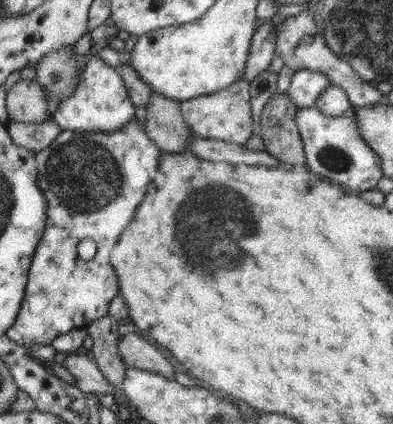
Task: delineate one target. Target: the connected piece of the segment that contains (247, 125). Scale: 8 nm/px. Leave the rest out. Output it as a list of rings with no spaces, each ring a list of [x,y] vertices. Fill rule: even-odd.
[[[240,79],[220,91],[183,101],[179,106],[186,125],[194,135],[238,145],[245,145],[253,136],[253,113],[248,80]]]

